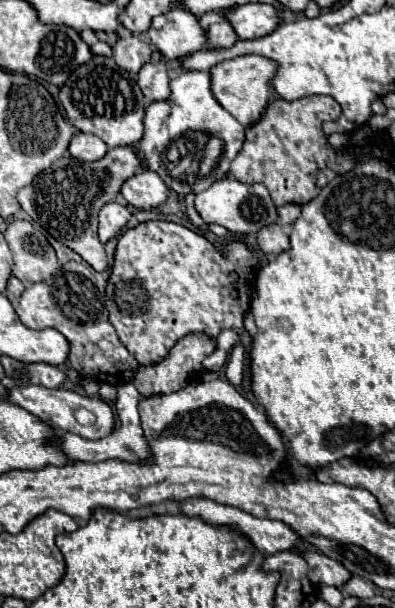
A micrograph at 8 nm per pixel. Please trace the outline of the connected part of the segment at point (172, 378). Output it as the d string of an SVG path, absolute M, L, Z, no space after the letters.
M189 333L189 335L185 335L183 339L179 339L175 343L171 353L161 363L157 363L153 367L141 367L137 371L137 391L147 397L147 395L159 395L159 393L163 393L163 395L175 393L175 391L187 387L189 379L195 377L203 369L201 367L203 359L207 355L211 355L215 349L217 349L217 341L213 337L209 337L209 335L205 335L205 333Z

